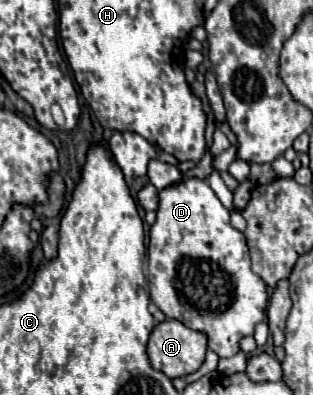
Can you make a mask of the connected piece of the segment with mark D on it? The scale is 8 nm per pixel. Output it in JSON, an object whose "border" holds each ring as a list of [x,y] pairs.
{"border":[[[185,178],[183,182],[159,192],[157,222],[149,230],[147,284],[151,300],[163,310],[163,314],[185,322],[193,330],[205,332],[209,336],[209,348],[219,358],[231,358],[237,354],[239,340],[253,334],[255,324],[265,320],[265,306],[269,300],[267,286],[251,270],[245,236],[229,224],[229,210],[219,202],[205,180]]]}

